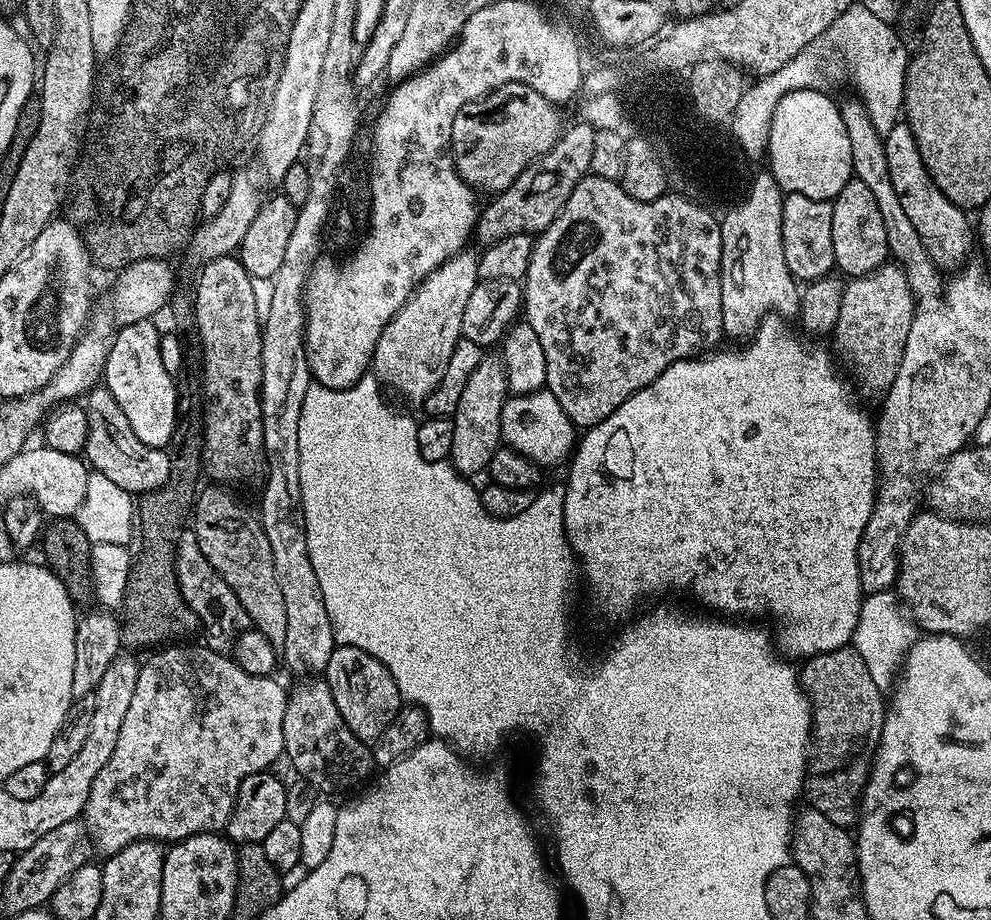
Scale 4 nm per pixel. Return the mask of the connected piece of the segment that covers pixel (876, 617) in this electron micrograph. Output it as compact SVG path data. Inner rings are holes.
M892 590L865 595L860 602L856 631L850 637L862 662L866 662L870 678L881 690L887 689L888 683L888 687L893 683L894 677L905 663L908 649L918 639L918 631L916 632L915 626L912 625L911 618L904 613L903 607L905 608L905 605Z

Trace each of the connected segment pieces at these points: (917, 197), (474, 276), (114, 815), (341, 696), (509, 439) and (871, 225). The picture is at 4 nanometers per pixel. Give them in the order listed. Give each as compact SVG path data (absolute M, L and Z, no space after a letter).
M897 122L890 131L883 133L884 149L890 166L890 182L894 182L894 190L906 215L910 218L914 230L918 230L918 238L922 238L922 246L928 248L937 265L956 264L960 266L969 259L968 256L968 220L965 209L960 208L930 178L926 166L922 162L922 154L914 142L914 134L907 123Z
M468 251L457 252L441 268L435 268L392 315L392 321L378 338L371 362L375 375L382 380L384 376L383 383L393 384L397 394L412 404L423 405L439 386L462 339L462 310L466 310L466 298L470 298L478 283L478 256L475 251Z
M168 646L163 650L157 651L157 656L152 656L148 661L143 661L140 664L140 673L138 674L138 682L134 688L134 698L130 698L130 706L126 710L126 718L122 721L122 734L118 734L118 746L114 746L114 754L110 754L110 762L106 762L106 766L102 766L102 770L98 770L98 778L94 778L94 786L90 786L90 798L86 798L86 806L82 813L82 823L87 831L88 839L101 852L101 857L107 858L114 855L116 852L126 847L128 843L135 840L152 839L157 842L165 842L164 840L172 840L168 842L183 842L188 836L193 836L199 832L214 832L219 833L221 830L227 829L228 819L232 813L232 807L236 801L238 794L238 786L243 780L247 778L252 772L263 772L271 769L272 763L276 759L281 759L284 756L284 739L282 738L282 718L286 714L286 706L288 705L289 693L282 685L276 681L272 676L255 676L254 674L246 674L246 670L242 670L242 666L237 664L231 655L223 656L220 652L215 652L212 648L178 648L182 646Z
M340 644L333 647L326 679L334 706L338 706L338 714L342 714L342 722L346 722L353 734L369 746L375 745L402 711L402 697L390 670L386 670L378 658L366 654L366 650L358 650L358 646Z
M547 390L524 395L509 395L504 401L500 419L500 435L503 443L514 452L520 452L526 458L541 466L560 464L571 457L577 443L578 432L572 419L562 410L558 398Z
M851 178L842 187L832 205L832 241L834 242L835 267L851 278L873 272L889 259L886 225L874 202L874 194L866 182Z

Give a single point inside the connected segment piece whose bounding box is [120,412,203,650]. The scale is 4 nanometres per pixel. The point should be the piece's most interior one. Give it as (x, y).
(155, 610)

